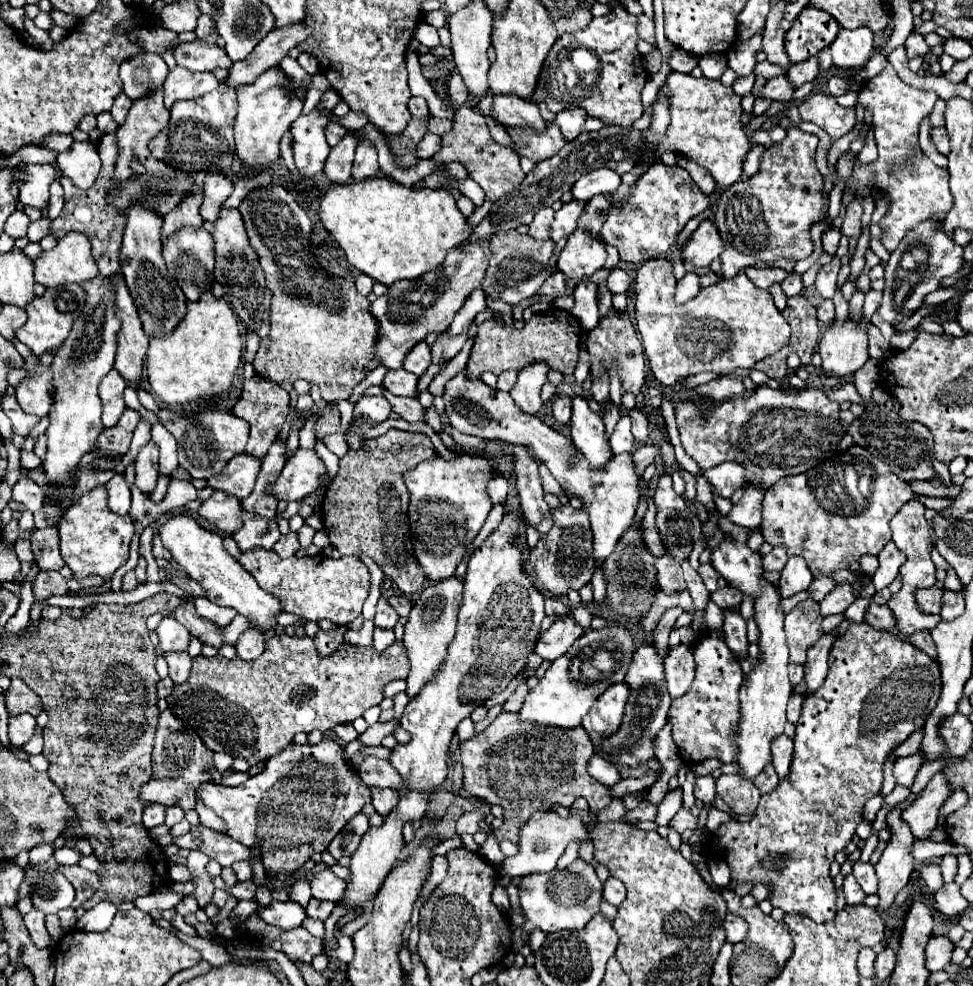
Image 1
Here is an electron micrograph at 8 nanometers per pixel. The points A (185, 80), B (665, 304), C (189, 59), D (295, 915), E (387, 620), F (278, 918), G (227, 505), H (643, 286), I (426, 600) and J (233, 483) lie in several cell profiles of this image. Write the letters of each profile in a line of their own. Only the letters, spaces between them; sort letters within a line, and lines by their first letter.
A
B H
C
D F
E
G
I
J

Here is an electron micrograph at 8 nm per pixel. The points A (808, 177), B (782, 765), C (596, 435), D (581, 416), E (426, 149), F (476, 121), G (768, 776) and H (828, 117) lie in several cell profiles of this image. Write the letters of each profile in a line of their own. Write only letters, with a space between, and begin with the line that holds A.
A
B
C D
E
F
G
H

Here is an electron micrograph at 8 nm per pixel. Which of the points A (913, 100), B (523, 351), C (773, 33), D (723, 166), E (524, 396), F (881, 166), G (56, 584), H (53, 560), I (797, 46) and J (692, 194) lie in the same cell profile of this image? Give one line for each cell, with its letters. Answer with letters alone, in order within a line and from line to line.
A F
B
C
D
E
G
H
I
J

